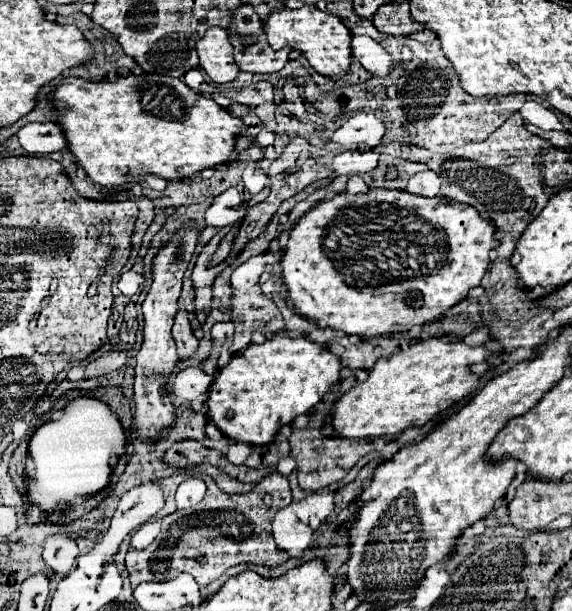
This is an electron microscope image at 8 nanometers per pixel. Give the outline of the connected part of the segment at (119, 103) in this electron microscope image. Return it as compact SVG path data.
M142 74L118 78L118 82L86 82L82 78L66 78L54 94L58 124L62 126L70 152L88 176L104 186L116 188L138 176L160 176L164 180L186 180L206 168L228 164L236 148L236 138L246 134L244 122L220 108L212 98L206 98L188 88L180 78Z

